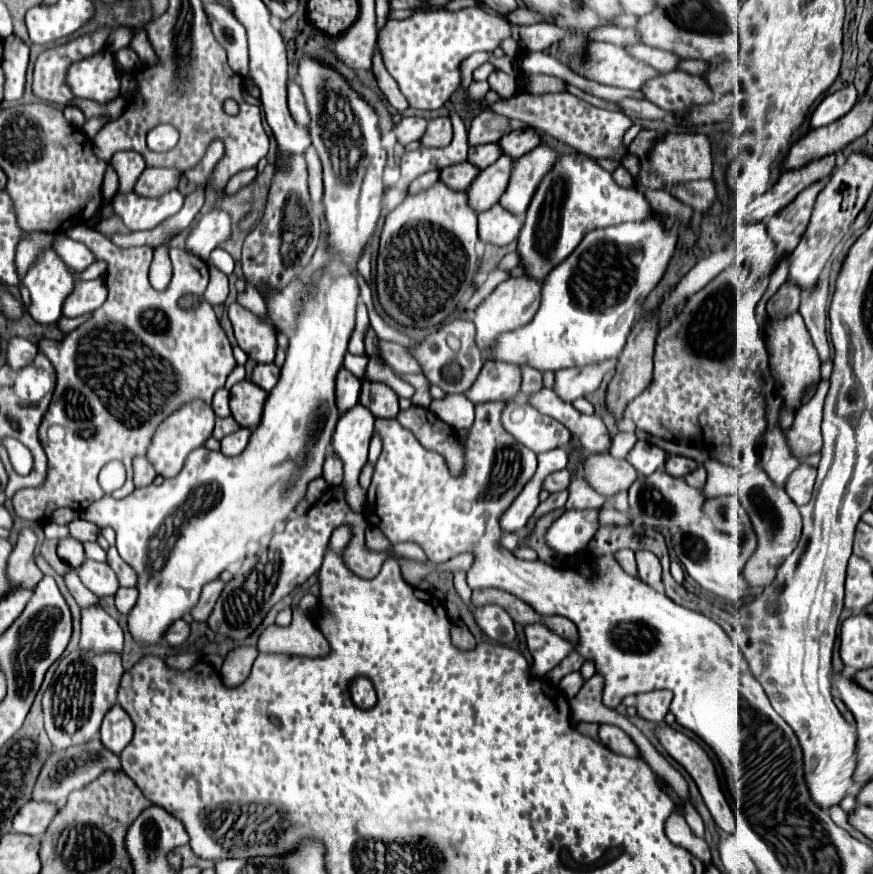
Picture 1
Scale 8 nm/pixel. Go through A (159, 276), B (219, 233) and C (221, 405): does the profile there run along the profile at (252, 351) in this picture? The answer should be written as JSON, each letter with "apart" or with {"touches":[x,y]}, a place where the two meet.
{"A":"apart","B":"apart","C":"apart"}

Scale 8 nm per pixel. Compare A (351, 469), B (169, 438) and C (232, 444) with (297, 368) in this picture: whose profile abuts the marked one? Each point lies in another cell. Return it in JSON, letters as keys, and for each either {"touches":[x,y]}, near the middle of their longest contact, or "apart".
{"A":{"touches":[334,432]},"B":{"touches":[184,463]},"C":{"touches":[239,453]}}

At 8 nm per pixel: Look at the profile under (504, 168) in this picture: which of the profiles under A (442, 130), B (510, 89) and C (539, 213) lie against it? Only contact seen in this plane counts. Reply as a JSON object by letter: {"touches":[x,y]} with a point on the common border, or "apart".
{"A":"apart","B":"apart","C":"apart"}

